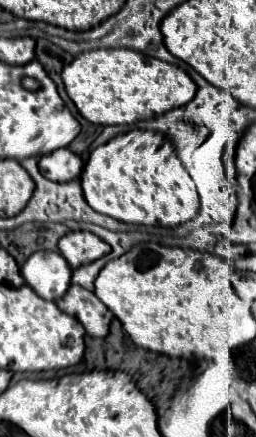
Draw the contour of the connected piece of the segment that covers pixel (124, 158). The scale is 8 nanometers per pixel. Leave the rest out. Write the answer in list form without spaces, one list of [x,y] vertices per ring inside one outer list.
[[[131,129],[91,149],[79,179],[87,205],[123,223],[175,227],[199,209],[195,183],[177,159],[171,141],[161,133]]]

